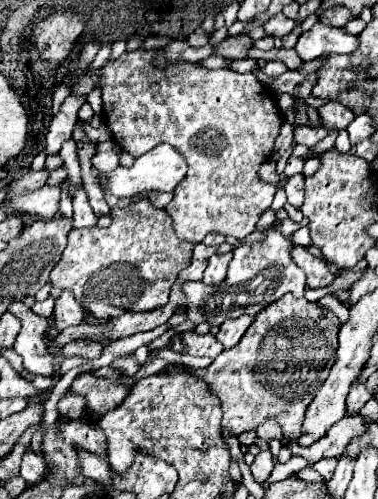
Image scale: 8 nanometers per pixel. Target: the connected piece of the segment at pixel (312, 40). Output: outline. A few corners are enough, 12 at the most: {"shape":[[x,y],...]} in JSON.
{"shape":[[317,22],[295,50],[305,62],[353,54],[357,36]]}

